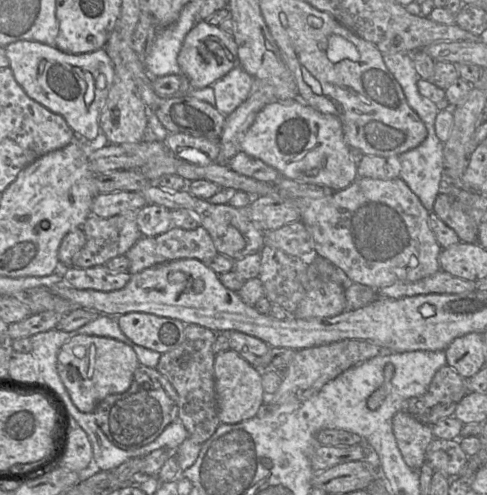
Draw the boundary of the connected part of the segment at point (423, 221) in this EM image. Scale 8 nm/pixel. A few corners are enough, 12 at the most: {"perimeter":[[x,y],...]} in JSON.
{"perimeter":[[400,178],[296,201],[313,255],[378,290],[440,271]]}

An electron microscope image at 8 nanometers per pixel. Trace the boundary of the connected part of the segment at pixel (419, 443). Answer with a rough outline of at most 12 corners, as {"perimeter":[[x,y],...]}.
{"perimeter":[[400,411],[392,427],[405,463],[420,470],[431,426]]}

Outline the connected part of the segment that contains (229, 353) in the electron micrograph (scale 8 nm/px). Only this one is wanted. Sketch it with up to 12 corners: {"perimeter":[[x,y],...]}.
{"perimeter":[[236,351],[215,355],[221,423],[264,407],[262,371]]}

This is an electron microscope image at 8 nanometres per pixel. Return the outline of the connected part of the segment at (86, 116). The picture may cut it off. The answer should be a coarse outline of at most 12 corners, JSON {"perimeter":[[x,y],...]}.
{"perimeter":[[20,40],[5,52],[31,99],[97,138],[114,79],[104,48]]}

